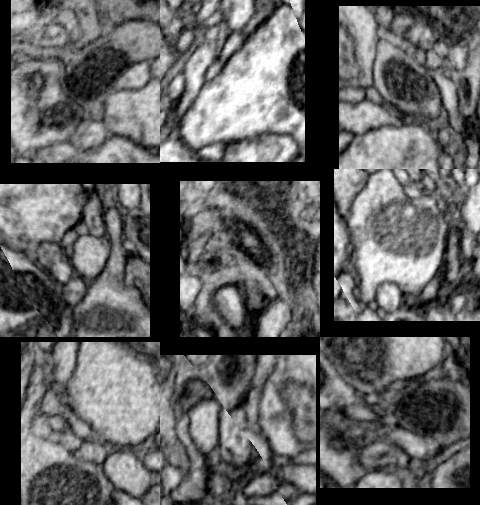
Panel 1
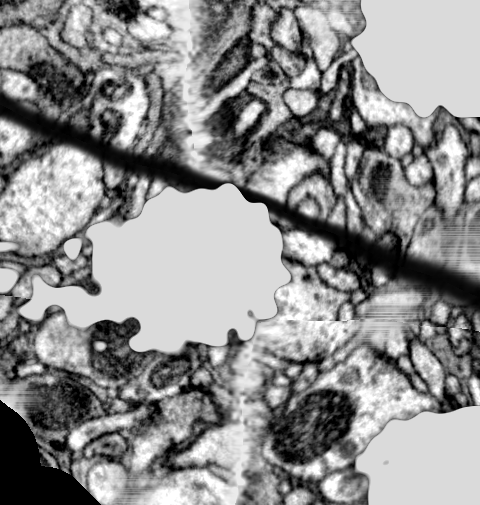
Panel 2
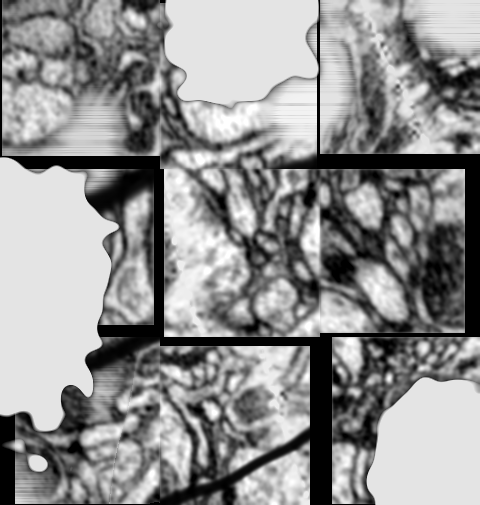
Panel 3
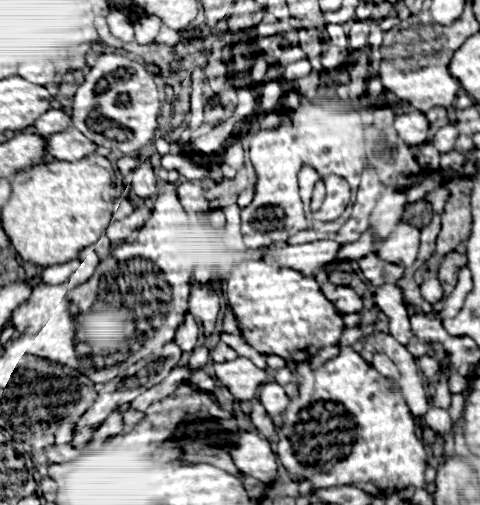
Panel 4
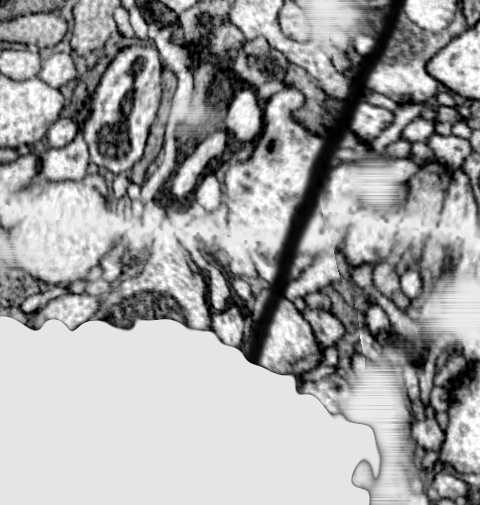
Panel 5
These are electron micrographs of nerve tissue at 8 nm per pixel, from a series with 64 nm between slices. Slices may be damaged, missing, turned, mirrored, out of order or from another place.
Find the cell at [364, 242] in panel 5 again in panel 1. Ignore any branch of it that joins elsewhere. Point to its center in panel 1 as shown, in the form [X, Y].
[204, 416]

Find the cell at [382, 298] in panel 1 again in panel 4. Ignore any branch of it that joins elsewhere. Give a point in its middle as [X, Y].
[413, 127]

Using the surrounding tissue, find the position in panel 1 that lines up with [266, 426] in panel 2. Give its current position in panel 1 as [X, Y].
[71, 303]

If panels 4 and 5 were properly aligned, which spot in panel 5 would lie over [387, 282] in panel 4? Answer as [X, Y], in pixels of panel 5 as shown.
[369, 278]

